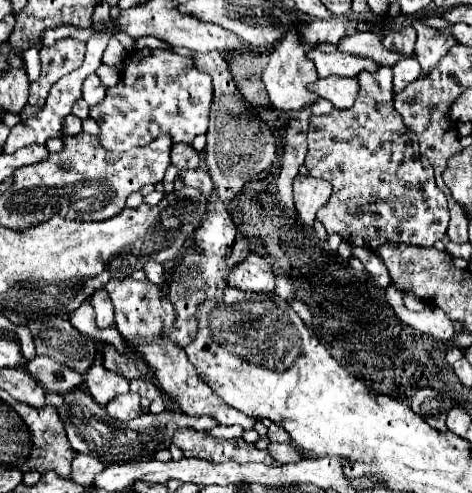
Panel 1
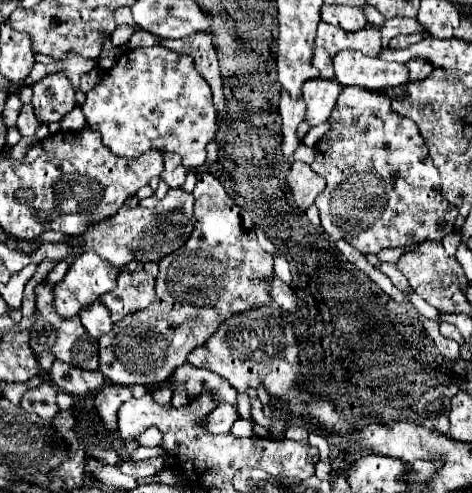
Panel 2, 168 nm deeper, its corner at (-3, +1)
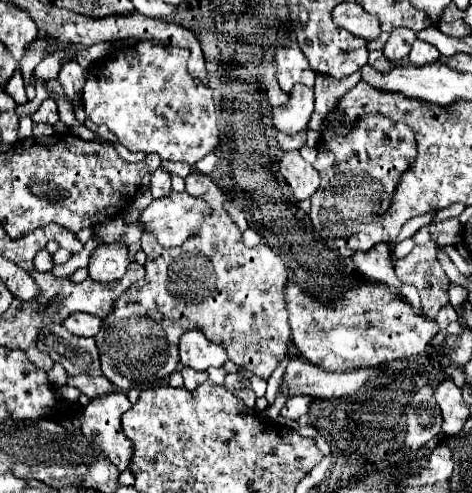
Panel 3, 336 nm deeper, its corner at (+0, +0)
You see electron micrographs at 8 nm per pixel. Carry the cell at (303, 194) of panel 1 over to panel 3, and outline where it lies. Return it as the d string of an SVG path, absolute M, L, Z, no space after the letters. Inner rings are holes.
M299 151L283 153L283 157L279 159L279 169L281 169L281 175L287 179L287 183L291 185L297 201L311 197L319 187L319 181L321 181L319 173L313 169L313 165L309 165L299 155Z

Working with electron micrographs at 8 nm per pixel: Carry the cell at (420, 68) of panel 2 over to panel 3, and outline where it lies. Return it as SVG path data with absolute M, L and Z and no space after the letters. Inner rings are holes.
M415 41L413 47L411 47L411 53L409 53L409 61L417 67L421 65L427 65L427 63L433 63L441 57L441 53L437 51L437 47L425 43L425 41Z

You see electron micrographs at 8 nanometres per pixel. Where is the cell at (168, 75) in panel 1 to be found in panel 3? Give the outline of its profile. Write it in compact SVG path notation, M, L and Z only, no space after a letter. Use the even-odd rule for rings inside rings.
M145 39L133 47L113 51L87 73L87 83L81 97L87 119L97 125L107 125L117 135L119 143L125 145L129 151L157 153L161 159L195 165L217 147L219 127L213 103L213 89L201 79L193 79L189 75L187 59L187 49L163 47L161 43L153 45Z

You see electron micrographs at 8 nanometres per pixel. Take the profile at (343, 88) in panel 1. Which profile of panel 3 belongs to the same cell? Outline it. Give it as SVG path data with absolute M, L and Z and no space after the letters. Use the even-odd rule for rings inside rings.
M295 85L289 93L289 101L281 107L271 107L271 119L273 127L279 133L299 133L307 129L307 123L313 113L313 89L305 85Z

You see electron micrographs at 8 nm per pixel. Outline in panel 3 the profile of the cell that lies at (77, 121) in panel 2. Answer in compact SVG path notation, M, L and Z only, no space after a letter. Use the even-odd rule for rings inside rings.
M45 99L41 103L41 107L31 115L33 123L49 123L55 125L59 121L59 113L57 113L57 105L53 99Z

